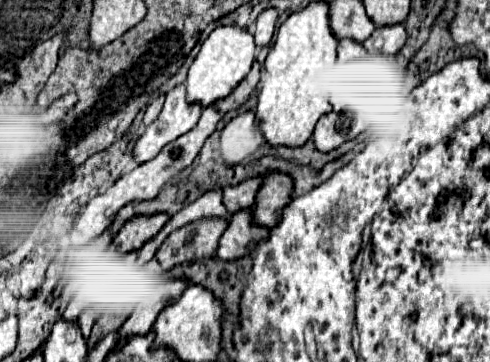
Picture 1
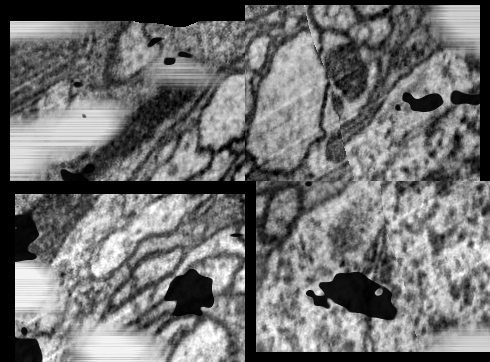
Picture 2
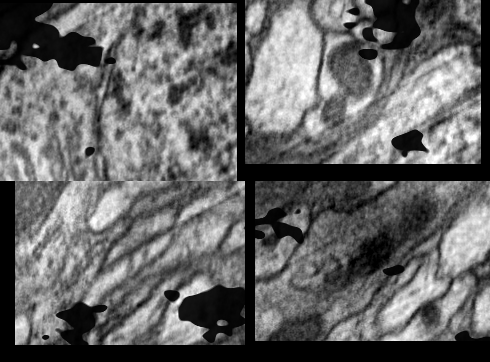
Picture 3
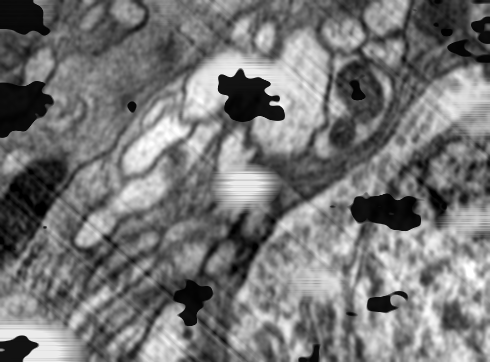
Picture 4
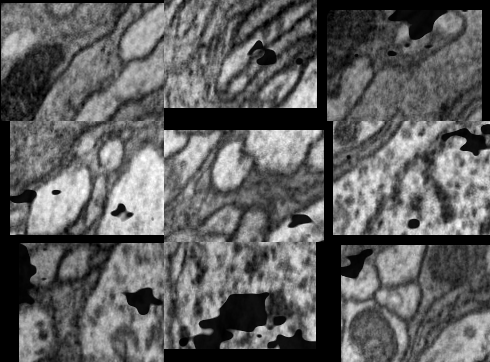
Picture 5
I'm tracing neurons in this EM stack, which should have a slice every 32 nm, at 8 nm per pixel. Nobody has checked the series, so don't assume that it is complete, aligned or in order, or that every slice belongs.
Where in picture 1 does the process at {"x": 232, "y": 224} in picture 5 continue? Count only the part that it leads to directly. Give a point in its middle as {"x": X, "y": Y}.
{"x": 240, "y": 197}

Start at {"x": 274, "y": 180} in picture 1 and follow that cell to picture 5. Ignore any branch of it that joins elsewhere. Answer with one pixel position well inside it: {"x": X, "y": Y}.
{"x": 254, "y": 225}

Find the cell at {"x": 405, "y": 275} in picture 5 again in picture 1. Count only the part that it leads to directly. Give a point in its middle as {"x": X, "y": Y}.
{"x": 387, "y": 4}

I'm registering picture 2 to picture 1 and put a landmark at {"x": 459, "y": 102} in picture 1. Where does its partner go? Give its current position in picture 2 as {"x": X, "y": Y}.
{"x": 445, "y": 88}

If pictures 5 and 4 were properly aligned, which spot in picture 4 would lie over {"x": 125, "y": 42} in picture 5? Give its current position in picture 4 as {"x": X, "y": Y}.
{"x": 124, "y": 160}

